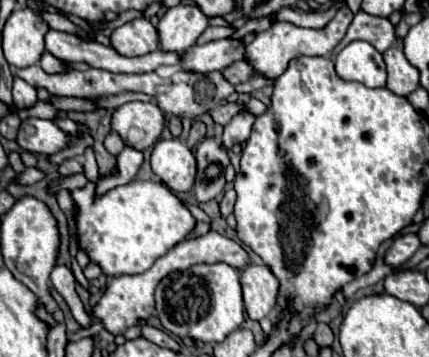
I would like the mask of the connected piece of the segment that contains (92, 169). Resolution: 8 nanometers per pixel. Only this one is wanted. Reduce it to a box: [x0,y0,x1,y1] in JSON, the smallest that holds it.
[73,147,99,183]

